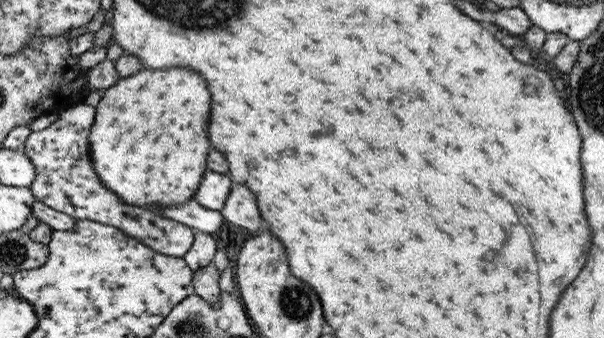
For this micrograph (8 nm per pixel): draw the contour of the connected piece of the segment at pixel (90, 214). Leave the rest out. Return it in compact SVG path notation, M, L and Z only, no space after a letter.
M85 103L68 107L61 111L58 119L47 128L31 132L19 148L31 158L33 166L36 167L36 178L30 186L37 202L65 213L76 221L92 220L117 227L155 251L183 258L195 242L194 228L176 220L164 219L147 207L126 203L105 186L100 175L95 172L89 145L90 129L95 121L95 114L96 108Z

